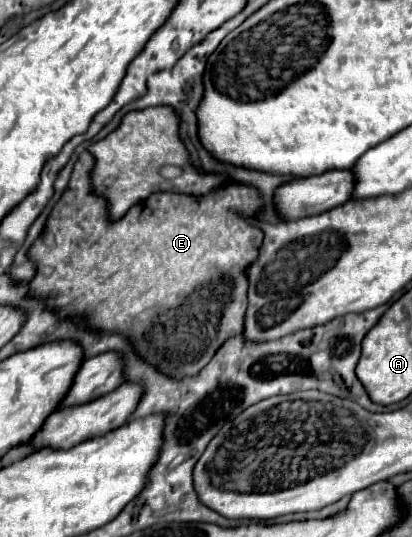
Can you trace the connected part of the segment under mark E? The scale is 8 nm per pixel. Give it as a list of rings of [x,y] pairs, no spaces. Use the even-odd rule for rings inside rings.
[[[87,150],[81,152],[69,186],[63,192],[61,200],[55,204],[45,232],[39,236],[39,240],[31,246],[29,250],[29,258],[35,260],[39,266],[37,276],[31,280],[31,294],[43,296],[47,298],[47,304],[51,308],[57,308],[61,316],[77,316],[83,314],[85,320],[99,328],[101,332],[121,332],[127,334],[133,340],[133,346],[137,348],[139,356],[145,358],[149,364],[155,364],[161,368],[161,372],[173,376],[173,378],[183,378],[183,376],[193,376],[197,374],[205,364],[209,364],[209,360],[215,356],[215,352],[225,344],[227,338],[241,334],[243,332],[243,316],[247,314],[247,290],[249,290],[249,280],[247,280],[247,268],[257,260],[259,256],[259,248],[263,244],[263,230],[249,224],[249,220],[253,216],[259,214],[259,210],[263,208],[263,198],[261,192],[255,186],[245,186],[245,184],[237,184],[237,182],[229,182],[223,188],[207,194],[207,196],[187,196],[187,194],[171,194],[171,192],[159,192],[159,194],[151,194],[147,200],[143,200],[141,204],[135,204],[133,208],[129,208],[129,212],[119,218],[119,220],[111,220],[109,216],[109,202],[105,196],[95,194],[95,190],[91,188],[91,172],[95,166],[95,158],[93,154],[89,154]]]

